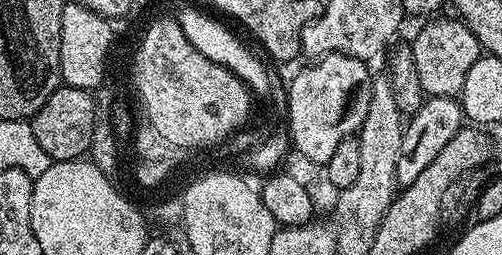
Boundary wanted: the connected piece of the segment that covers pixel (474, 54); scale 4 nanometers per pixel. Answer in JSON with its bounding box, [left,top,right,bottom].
[411,18,483,97]

